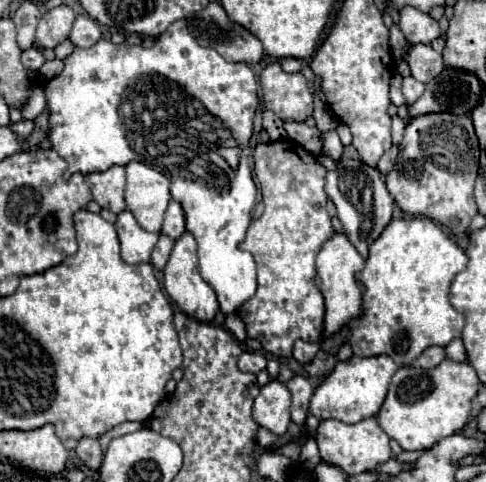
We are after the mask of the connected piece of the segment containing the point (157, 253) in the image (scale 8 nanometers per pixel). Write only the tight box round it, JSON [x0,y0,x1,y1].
[151,234,175,270]

